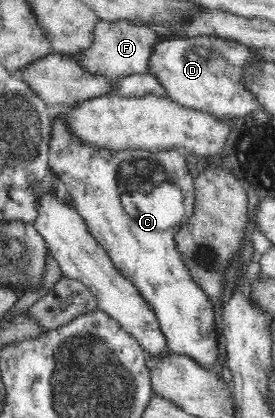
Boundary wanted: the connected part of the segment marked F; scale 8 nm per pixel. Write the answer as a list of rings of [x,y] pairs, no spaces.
[[[101,19],[94,28],[94,42],[88,50],[78,52],[76,58],[90,69],[92,73],[106,76],[108,79],[128,77],[133,74],[148,73],[150,56],[154,47],[159,43],[156,29],[140,22],[133,22],[126,19],[105,21]]]

